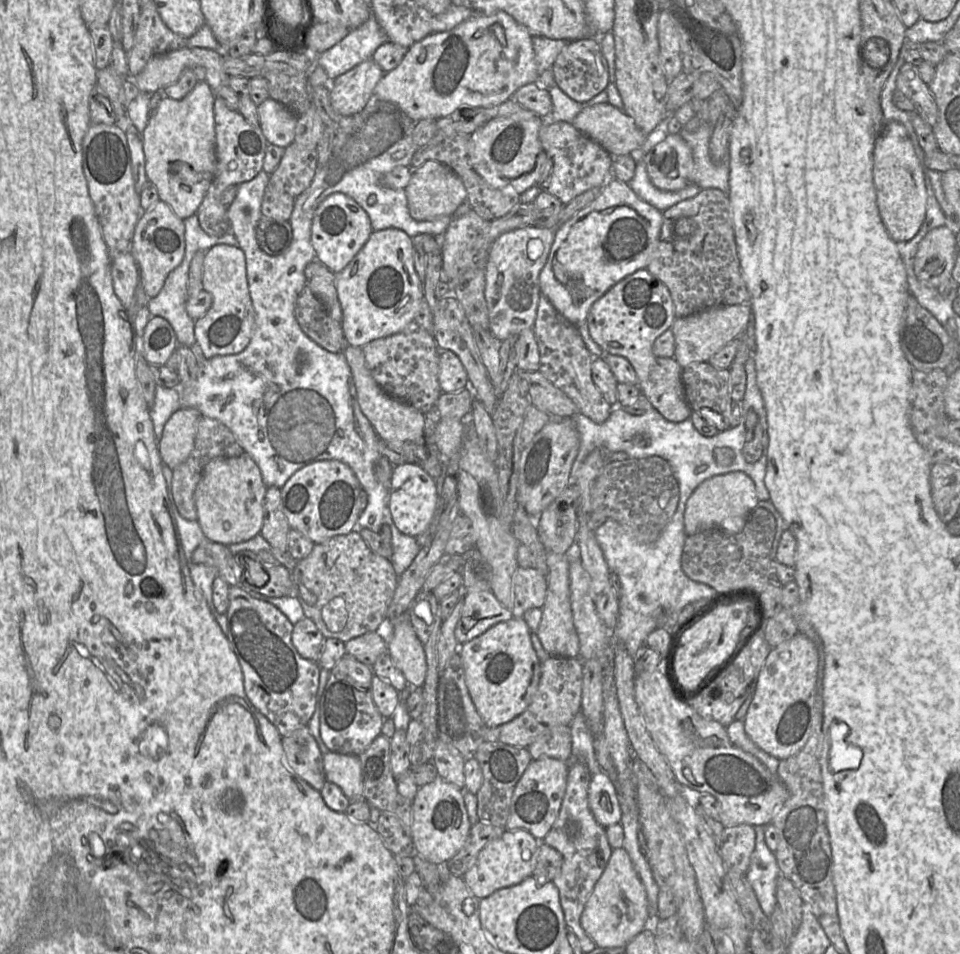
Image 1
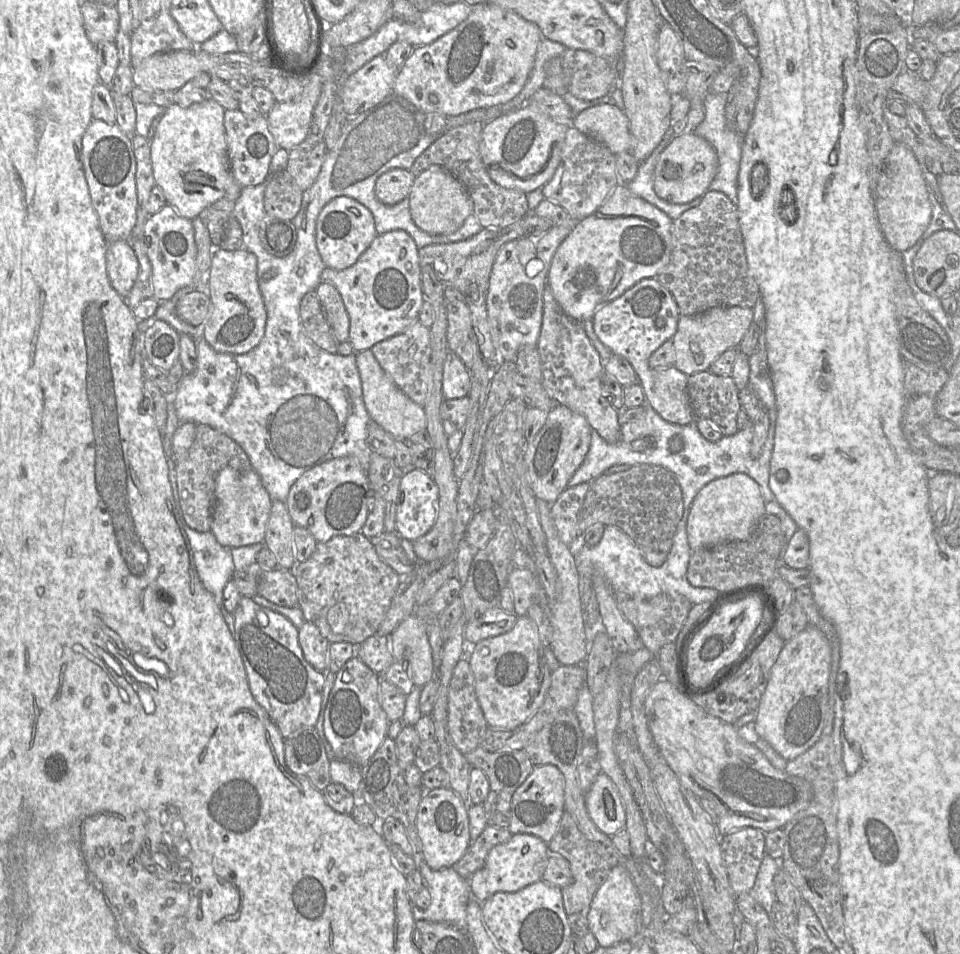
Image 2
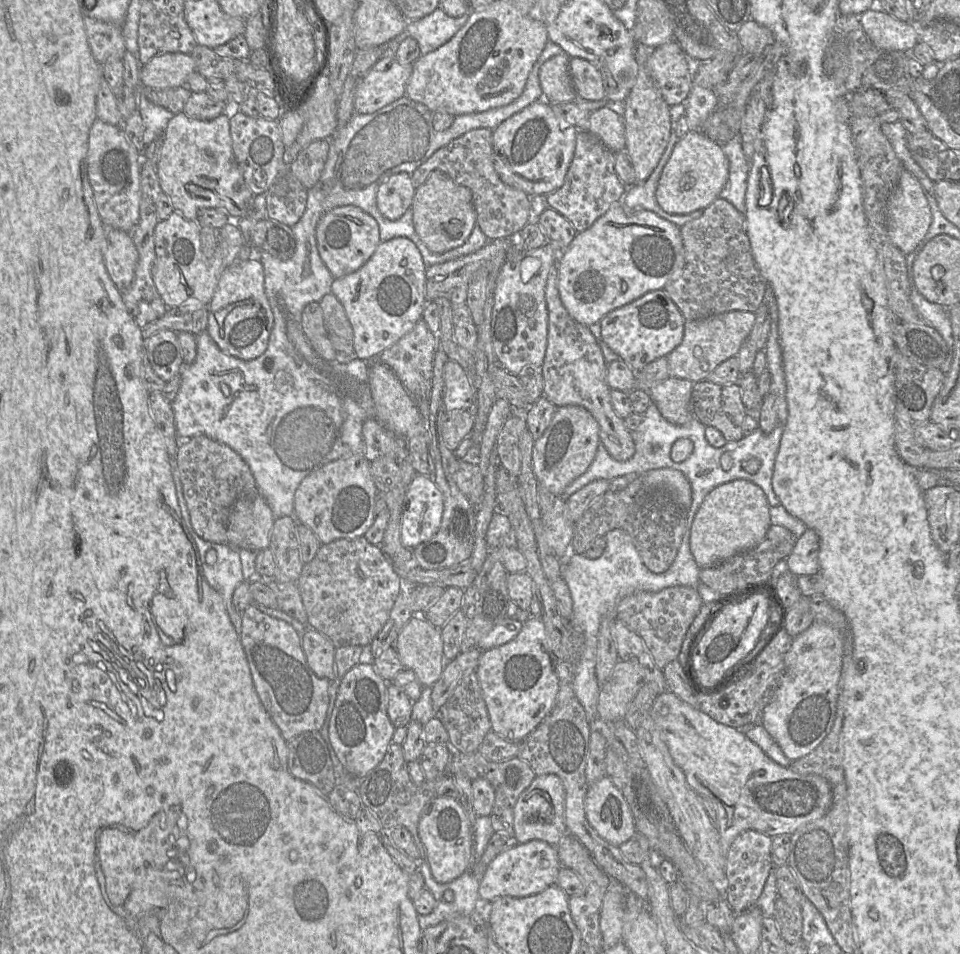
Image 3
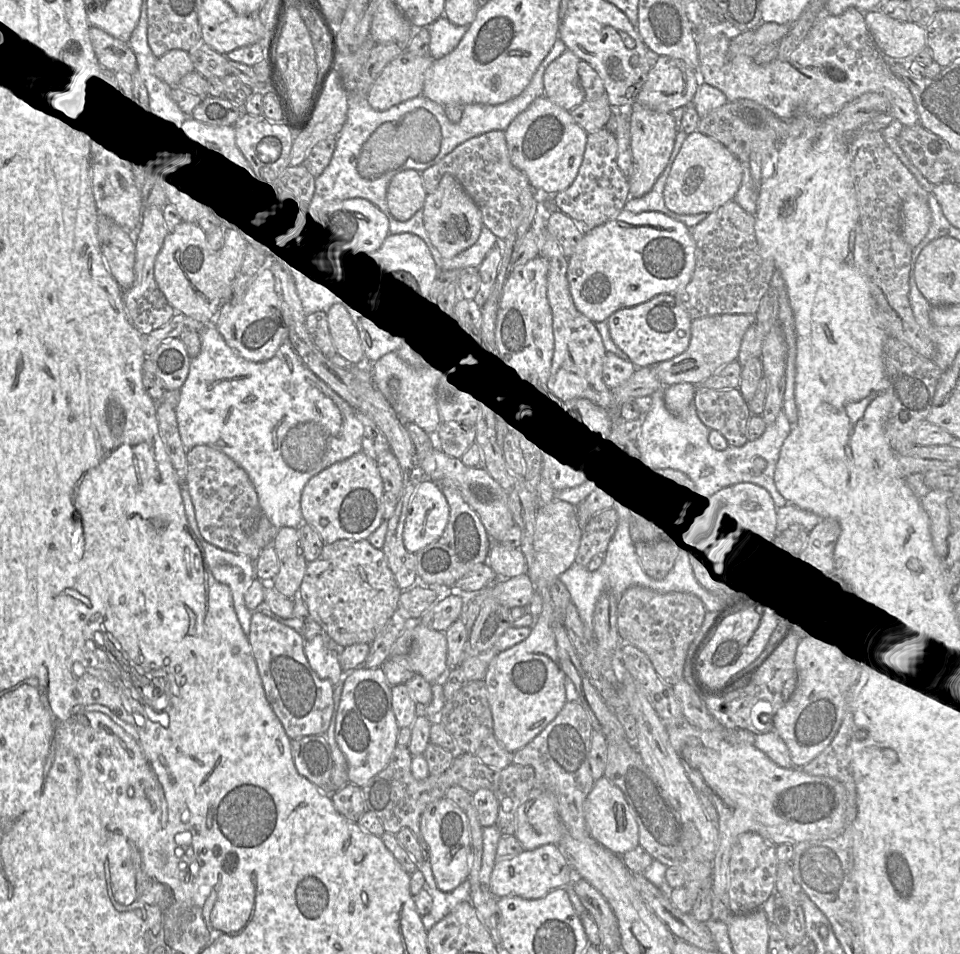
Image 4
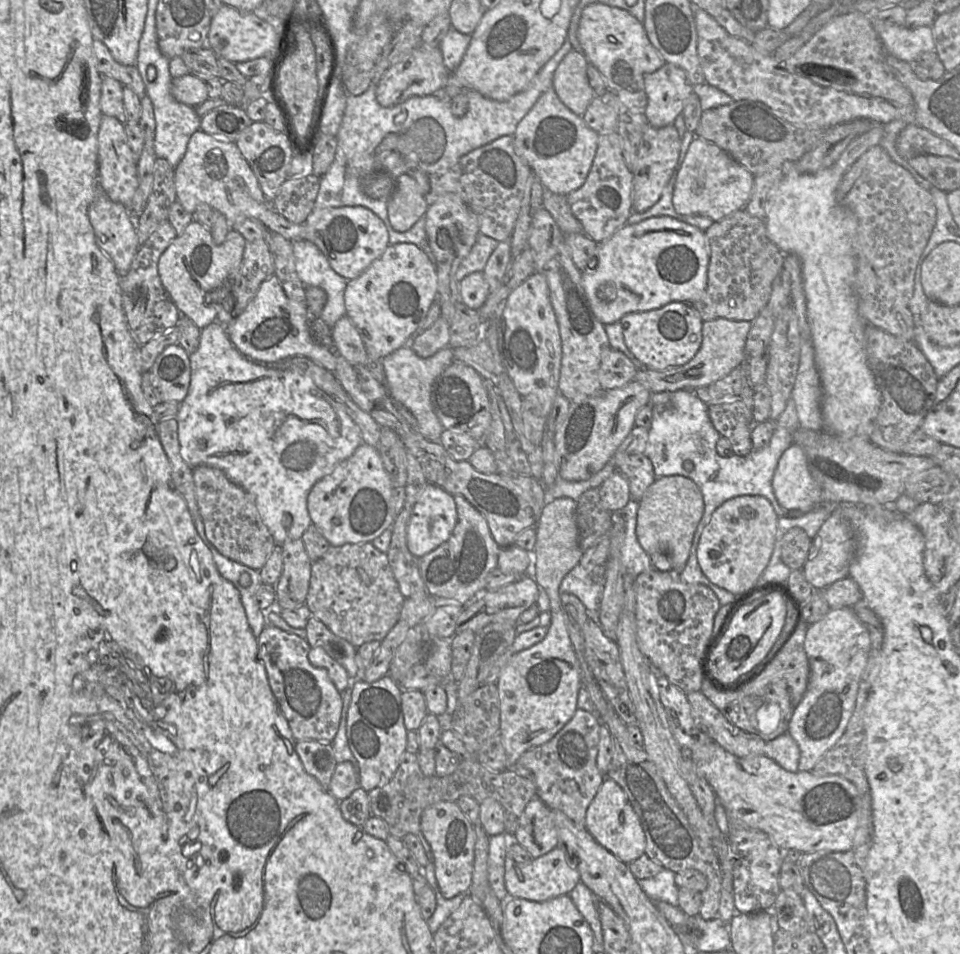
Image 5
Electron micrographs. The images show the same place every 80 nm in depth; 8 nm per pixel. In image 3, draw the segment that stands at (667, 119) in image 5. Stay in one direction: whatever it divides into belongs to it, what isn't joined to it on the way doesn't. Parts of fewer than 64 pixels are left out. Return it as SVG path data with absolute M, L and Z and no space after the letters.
M676 40L652 49L646 69L669 107L685 102L693 87L693 64Z

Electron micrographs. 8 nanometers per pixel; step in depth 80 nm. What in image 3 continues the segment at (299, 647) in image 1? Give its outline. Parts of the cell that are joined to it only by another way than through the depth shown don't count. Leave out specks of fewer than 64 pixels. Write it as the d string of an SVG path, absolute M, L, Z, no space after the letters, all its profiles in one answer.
M310 627L301 634L301 645L306 661L316 676L328 680L336 679L335 650L332 642Z

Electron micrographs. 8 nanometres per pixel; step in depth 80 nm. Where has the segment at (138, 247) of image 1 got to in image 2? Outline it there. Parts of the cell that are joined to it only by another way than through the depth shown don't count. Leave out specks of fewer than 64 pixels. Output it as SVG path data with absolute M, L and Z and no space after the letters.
M169 204L150 215L143 228L143 240L152 268L152 288L157 301L173 298L185 288L195 287L196 244L192 221L181 217Z

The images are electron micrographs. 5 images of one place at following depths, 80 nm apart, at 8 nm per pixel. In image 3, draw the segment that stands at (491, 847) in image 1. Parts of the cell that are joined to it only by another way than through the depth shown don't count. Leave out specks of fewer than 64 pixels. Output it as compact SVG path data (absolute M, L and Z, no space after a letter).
M542 840L518 843L498 854L487 866L480 877L479 897L482 903L491 903L499 897L527 897L538 894L555 885L561 866L556 846Z

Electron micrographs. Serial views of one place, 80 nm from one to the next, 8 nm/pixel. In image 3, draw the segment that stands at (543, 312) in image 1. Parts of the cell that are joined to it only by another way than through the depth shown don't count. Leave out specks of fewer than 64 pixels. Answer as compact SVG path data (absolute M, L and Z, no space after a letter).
M555 263L549 273L545 298L548 310L548 335L542 364L544 392L557 407L582 406L599 424L599 437L609 454L617 461L629 460L635 454L631 432L611 403L611 388L606 381L607 362L589 326L576 321L563 305L558 289L558 268Z

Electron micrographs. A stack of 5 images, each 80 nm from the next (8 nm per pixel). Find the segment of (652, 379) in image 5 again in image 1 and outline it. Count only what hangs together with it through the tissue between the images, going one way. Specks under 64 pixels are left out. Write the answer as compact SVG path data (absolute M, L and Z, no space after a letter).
M749 305L716 306L687 317L676 318L672 324L675 340L674 359L683 368L692 362L709 359L731 340L744 334L752 318Z

